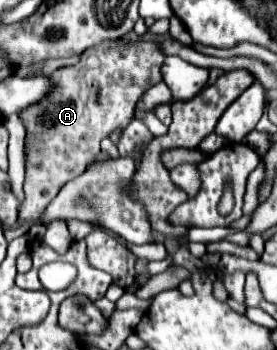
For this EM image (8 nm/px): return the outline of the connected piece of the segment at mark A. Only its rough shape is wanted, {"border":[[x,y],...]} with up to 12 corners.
{"border":[[115,39],[19,111],[37,219],[161,81],[157,41]]}

